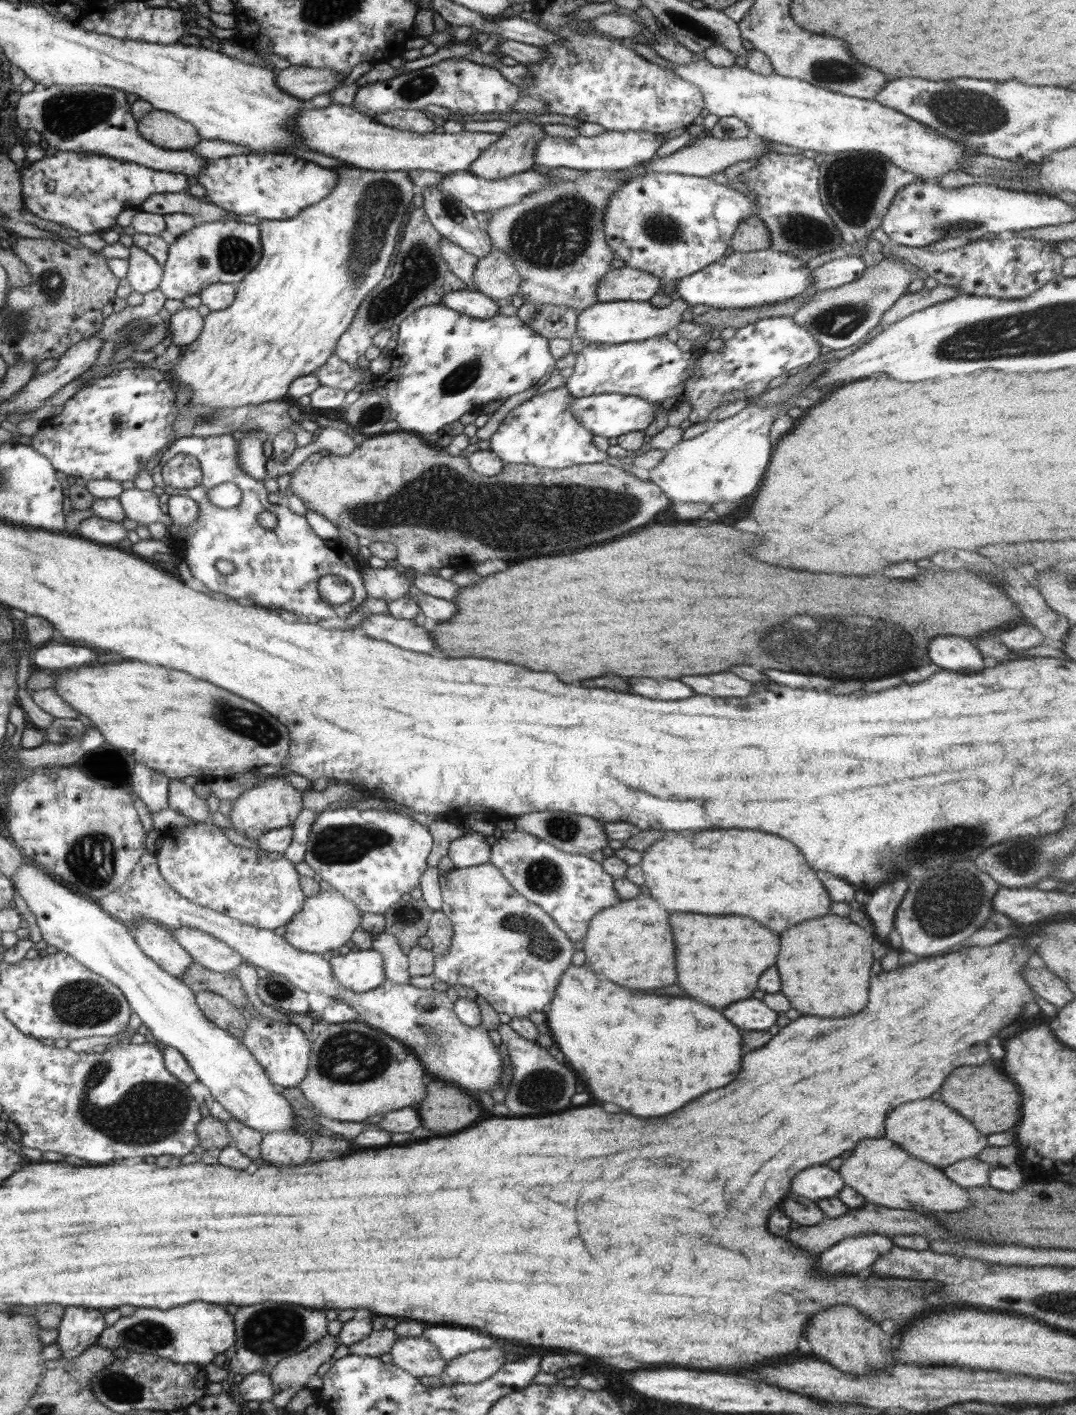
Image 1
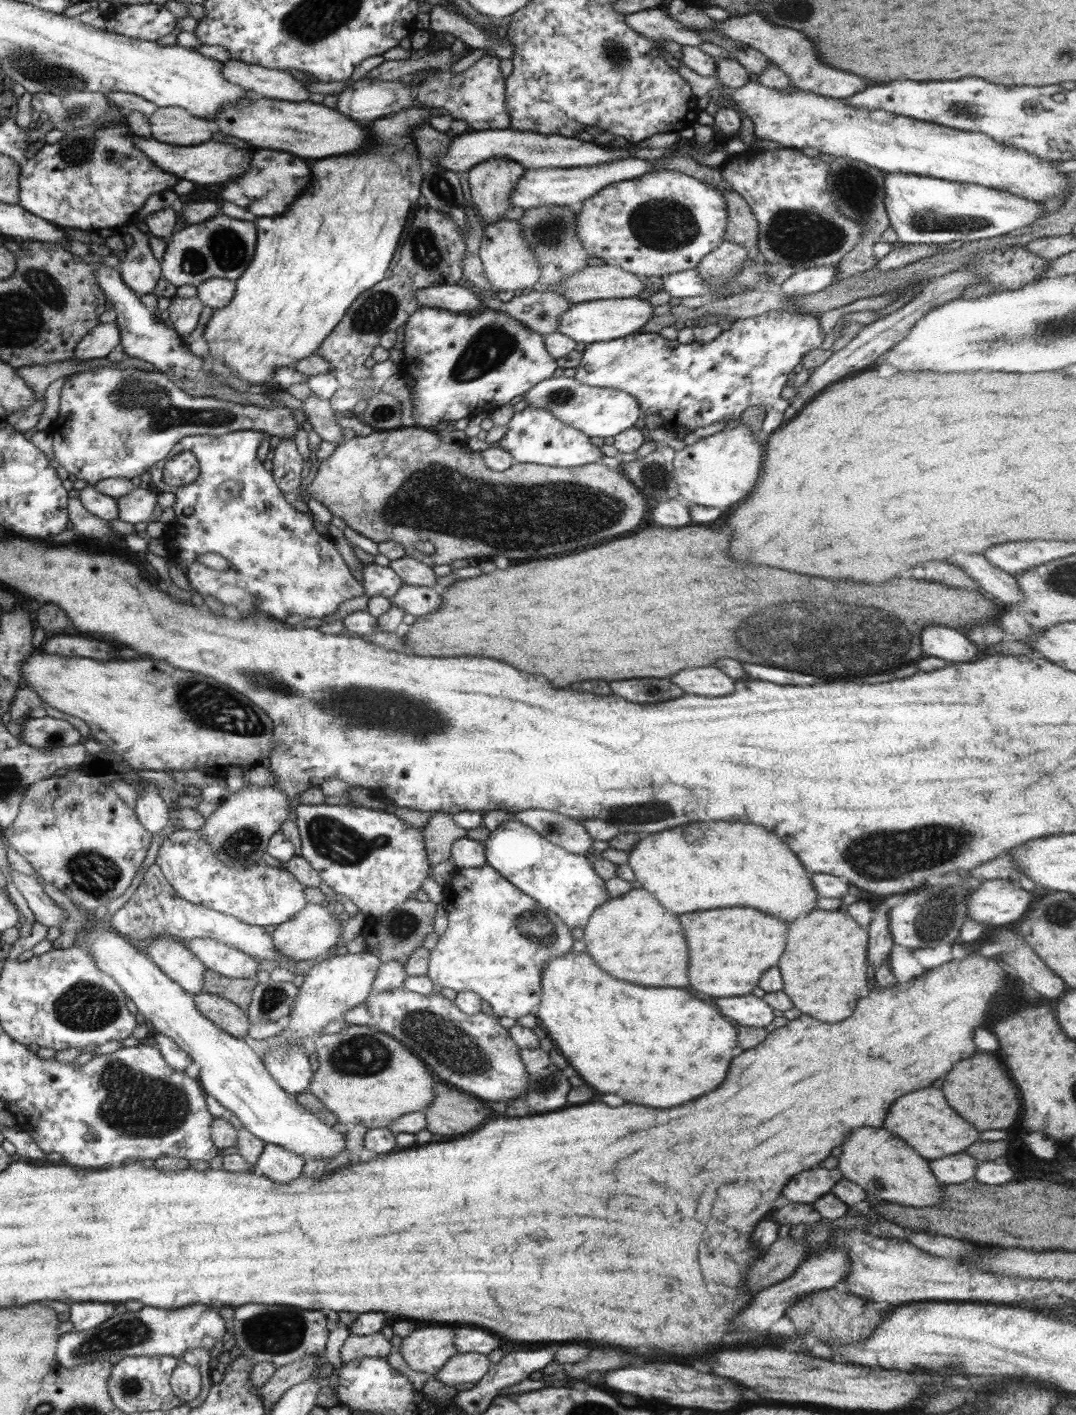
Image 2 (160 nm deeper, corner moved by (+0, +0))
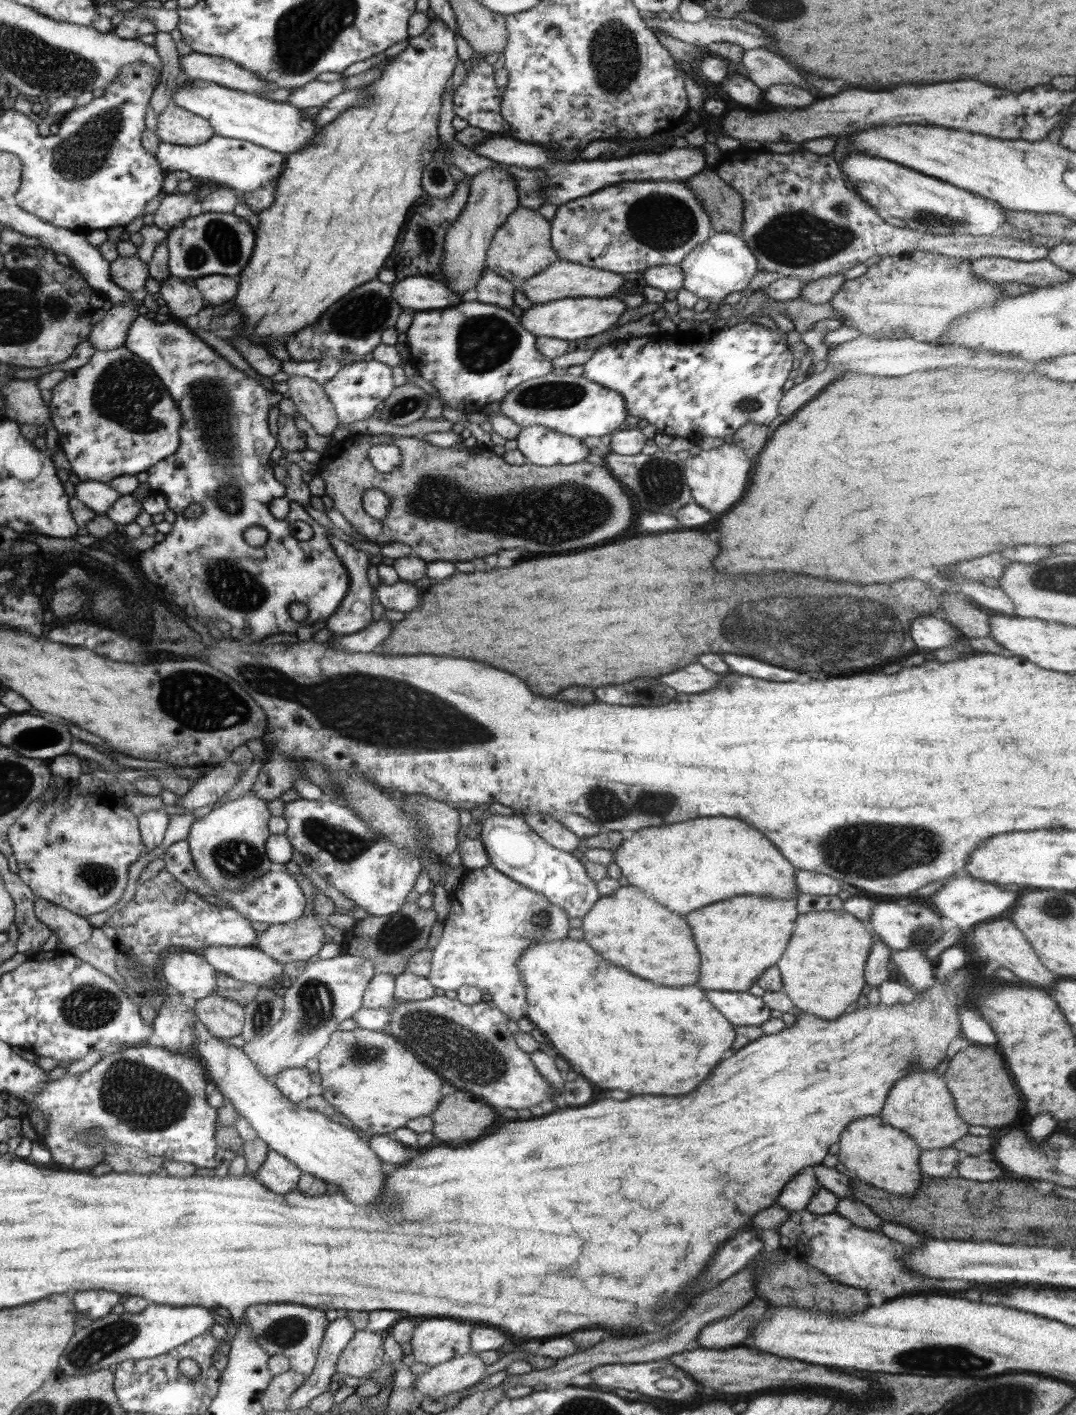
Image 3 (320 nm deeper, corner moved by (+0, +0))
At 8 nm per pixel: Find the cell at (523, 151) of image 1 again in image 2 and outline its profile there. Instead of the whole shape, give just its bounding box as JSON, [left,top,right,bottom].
[467,158,525,224]

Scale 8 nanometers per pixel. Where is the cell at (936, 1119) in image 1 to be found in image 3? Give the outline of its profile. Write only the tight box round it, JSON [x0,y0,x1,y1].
[880,1070,968,1150]

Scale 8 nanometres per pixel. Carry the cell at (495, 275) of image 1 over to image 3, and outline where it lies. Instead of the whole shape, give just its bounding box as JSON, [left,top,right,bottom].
[487,205,561,287]

